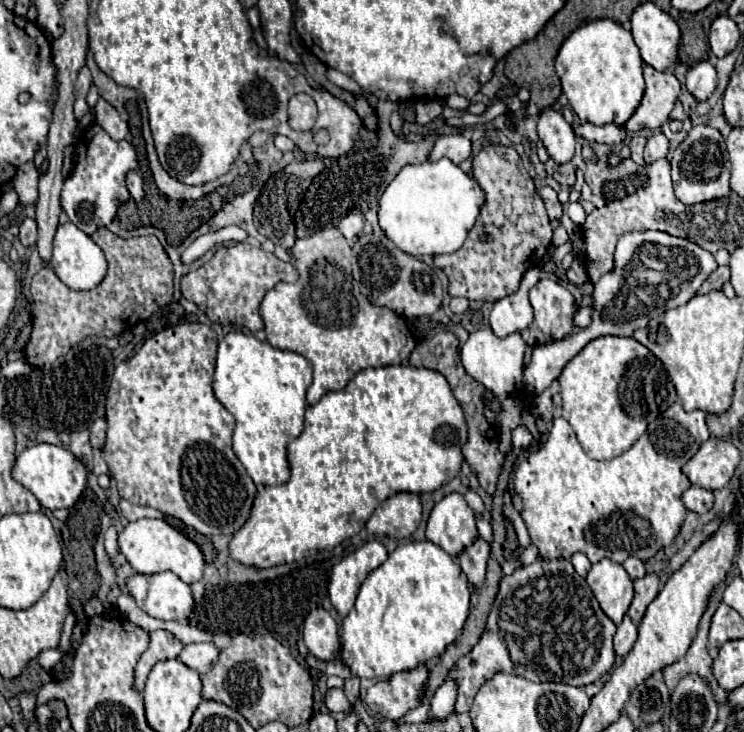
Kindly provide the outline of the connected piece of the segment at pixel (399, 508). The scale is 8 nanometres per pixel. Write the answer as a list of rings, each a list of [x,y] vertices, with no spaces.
[[[400,492],[386,502],[382,502],[370,520],[366,522],[366,528],[370,534],[376,536],[390,536],[390,538],[410,538],[414,530],[418,528],[422,518],[422,504],[416,494]]]

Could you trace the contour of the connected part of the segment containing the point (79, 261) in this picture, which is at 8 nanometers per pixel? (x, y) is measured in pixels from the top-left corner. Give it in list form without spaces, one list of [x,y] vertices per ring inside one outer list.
[[[72,222],[58,226],[56,236],[54,236],[54,252],[52,252],[50,266],[56,272],[56,276],[72,290],[92,290],[106,276],[104,252],[92,242],[92,238],[88,234],[78,230]]]

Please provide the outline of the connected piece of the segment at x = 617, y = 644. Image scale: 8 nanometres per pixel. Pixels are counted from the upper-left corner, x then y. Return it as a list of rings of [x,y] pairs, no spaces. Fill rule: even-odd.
[[[626,614],[622,624],[618,626],[618,632],[614,636],[614,650],[616,654],[620,656],[626,656],[630,652],[630,648],[634,646],[636,642],[636,636],[638,636],[638,626],[632,622],[632,618]]]

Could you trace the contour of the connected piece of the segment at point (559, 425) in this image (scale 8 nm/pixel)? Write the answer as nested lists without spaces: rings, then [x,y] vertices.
[[[674,402],[666,412],[648,424],[646,434],[642,434],[626,452],[612,460],[598,462],[588,458],[582,450],[572,426],[564,418],[554,418],[552,430],[548,432],[544,444],[522,460],[514,472],[514,490],[522,496],[522,518],[528,526],[532,544],[540,550],[544,560],[570,560],[576,552],[582,552],[592,564],[602,558],[622,564],[628,556],[636,556],[640,560],[656,556],[658,550],[672,544],[684,522],[688,510],[684,508],[680,496],[690,488],[690,480],[682,474],[682,466],[698,452],[700,444],[706,442],[708,436],[706,412],[686,412],[680,402]]]

